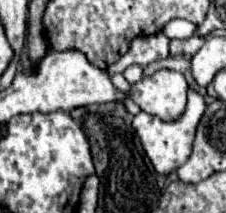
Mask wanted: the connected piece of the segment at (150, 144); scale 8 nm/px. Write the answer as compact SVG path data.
M189 88L189 94L187 94L187 108L183 112L181 118L173 120L173 122L165 122L157 116L151 116L151 114L145 114L145 112L139 112L135 118L133 118L133 128L137 130L139 138L141 138L141 144L149 156L149 160L153 162L155 170L159 174L169 174L173 170L177 170L181 164L187 162L189 154L191 154L191 148L193 148L193 138L195 138L195 130L197 130L197 124L201 120L201 114L205 112L205 98Z

